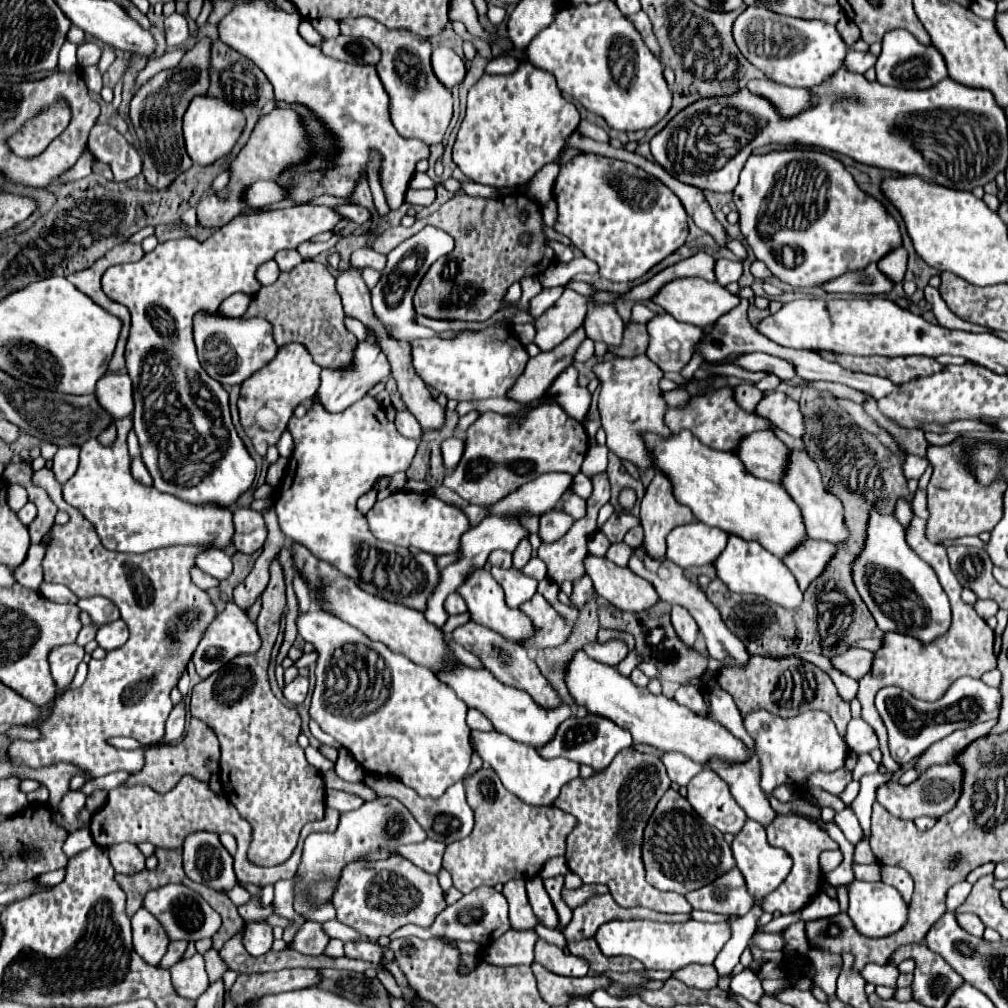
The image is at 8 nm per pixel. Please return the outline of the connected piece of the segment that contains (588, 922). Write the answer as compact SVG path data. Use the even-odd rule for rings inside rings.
M609 893L595 895L581 907L573 909L573 919L561 929L555 927L565 941L579 941L581 937L593 937L597 927L615 919L651 919L651 921L689 921L691 915L663 915L645 907L621 907Z

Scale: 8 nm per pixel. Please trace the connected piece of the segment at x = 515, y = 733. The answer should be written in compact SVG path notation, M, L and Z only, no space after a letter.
M459 665L453 671L437 673L437 677L443 683L447 683L449 687L453 687L457 697L463 699L467 703L467 707L479 709L493 723L495 731L511 737L517 743L529 745L533 749L541 749L543 745L553 741L559 725L573 715L571 707L567 707L567 705L543 707L543 705L535 703L531 699L531 695L527 695L521 689L515 689L515 687L509 687L509 685L501 683L499 679L495 679L493 673L489 673L485 669L471 669L471 667Z

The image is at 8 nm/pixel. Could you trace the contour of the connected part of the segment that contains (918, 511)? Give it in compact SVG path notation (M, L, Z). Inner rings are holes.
M917 491L915 499L913 499L913 513L921 519L929 519L929 511L927 511L927 499L925 499L925 491Z

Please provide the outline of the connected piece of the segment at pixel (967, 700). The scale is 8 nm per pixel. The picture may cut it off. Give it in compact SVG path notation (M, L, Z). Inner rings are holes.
M961 677L949 687L943 699L935 703L923 703L899 687L883 687L875 697L875 707L889 731L889 749L893 759L899 759L899 763L909 763L931 743L947 737L957 729L963 729L965 723L983 723L999 717L1001 699L1001 691L985 685L981 679Z

